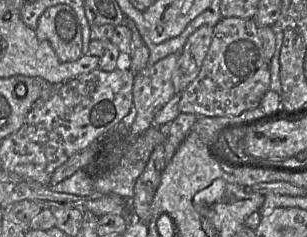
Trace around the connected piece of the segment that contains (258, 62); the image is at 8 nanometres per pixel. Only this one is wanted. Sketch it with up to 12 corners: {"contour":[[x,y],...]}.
{"contour":[[222,18],[180,113],[238,116],[270,89],[253,18]]}

